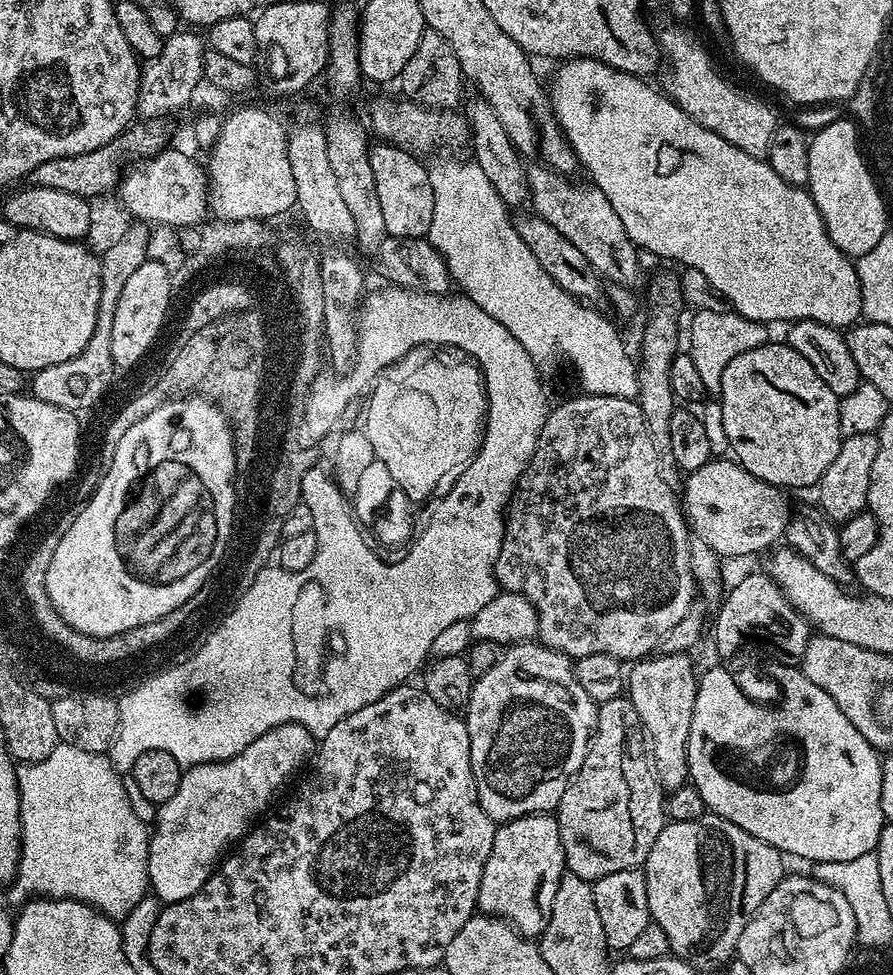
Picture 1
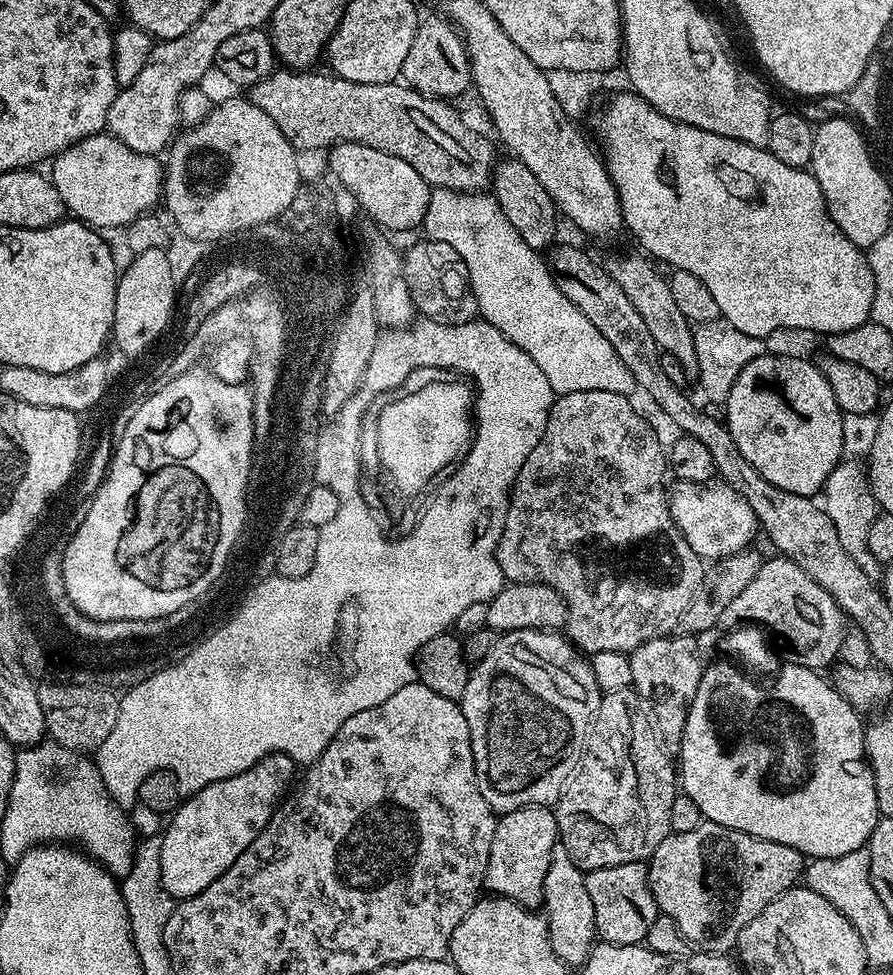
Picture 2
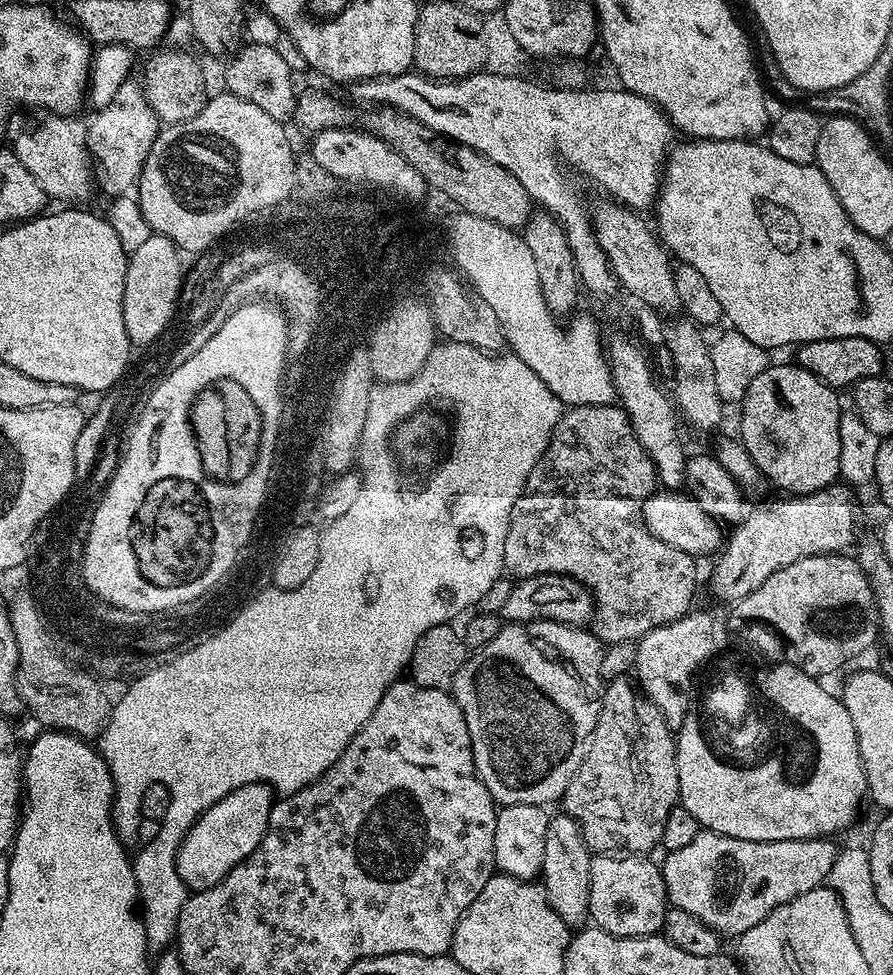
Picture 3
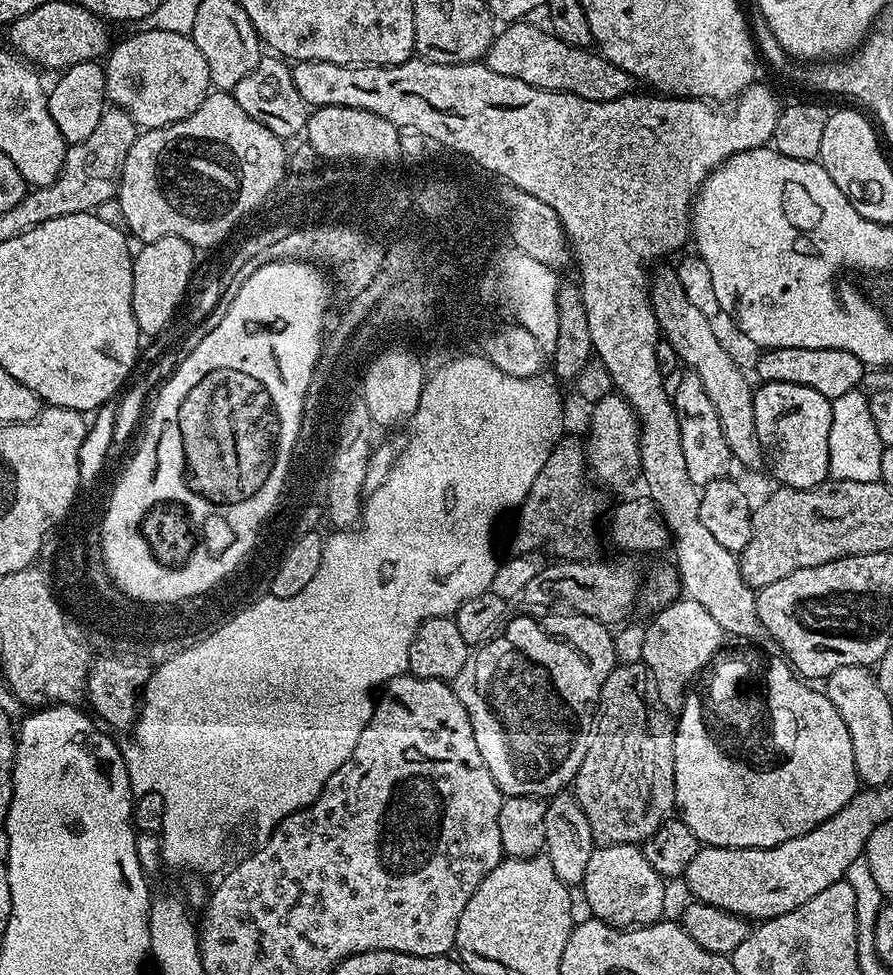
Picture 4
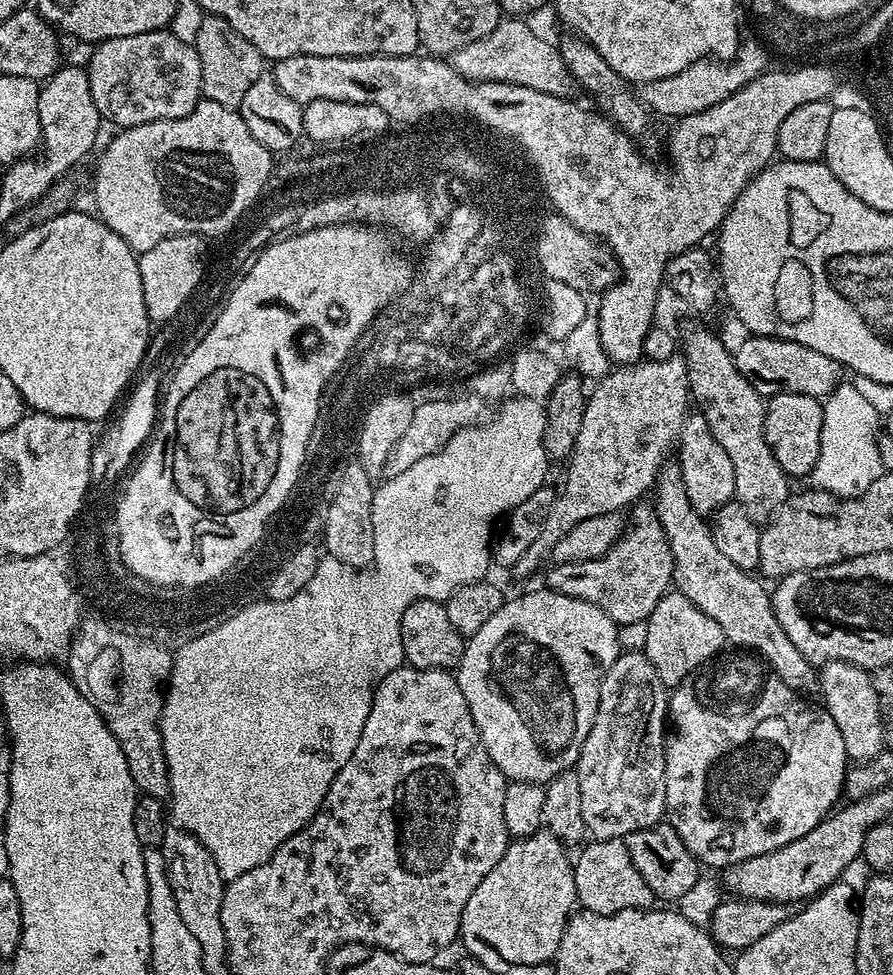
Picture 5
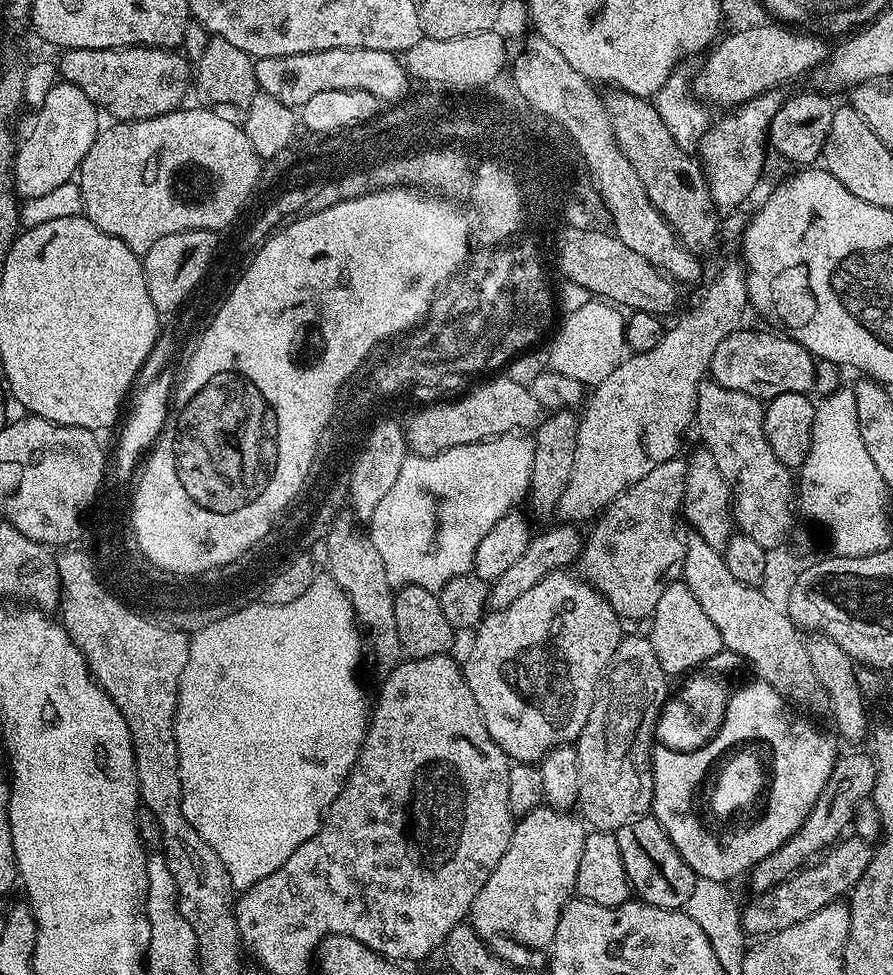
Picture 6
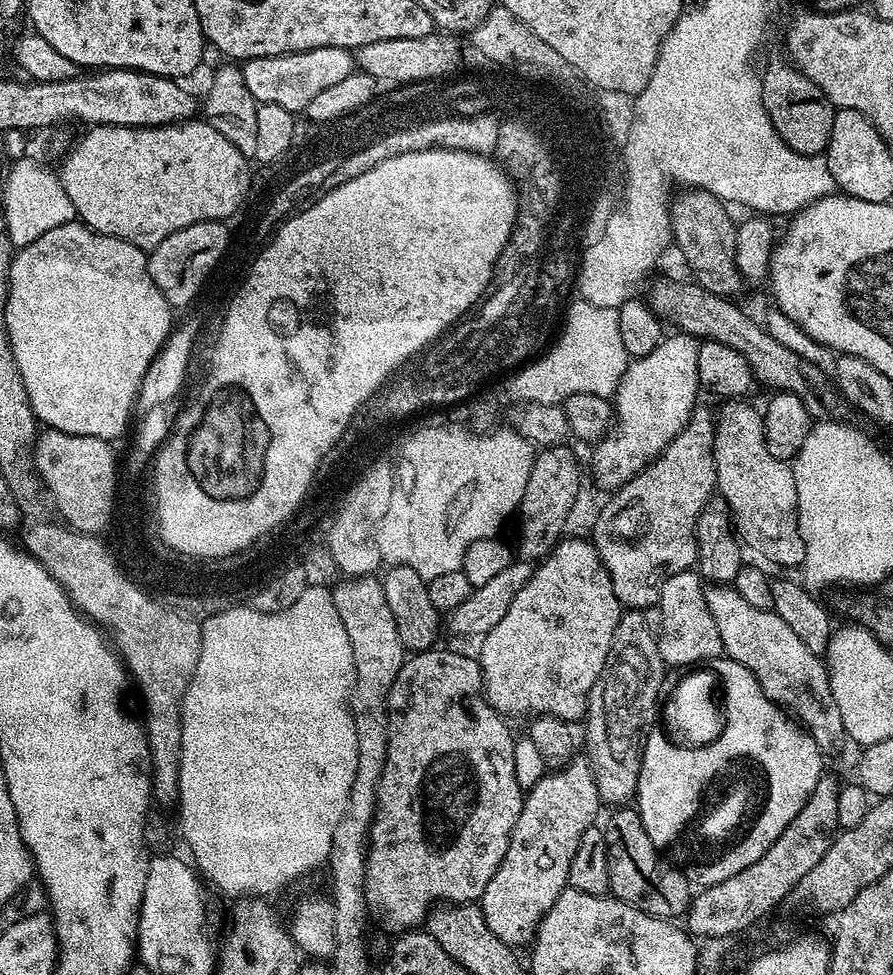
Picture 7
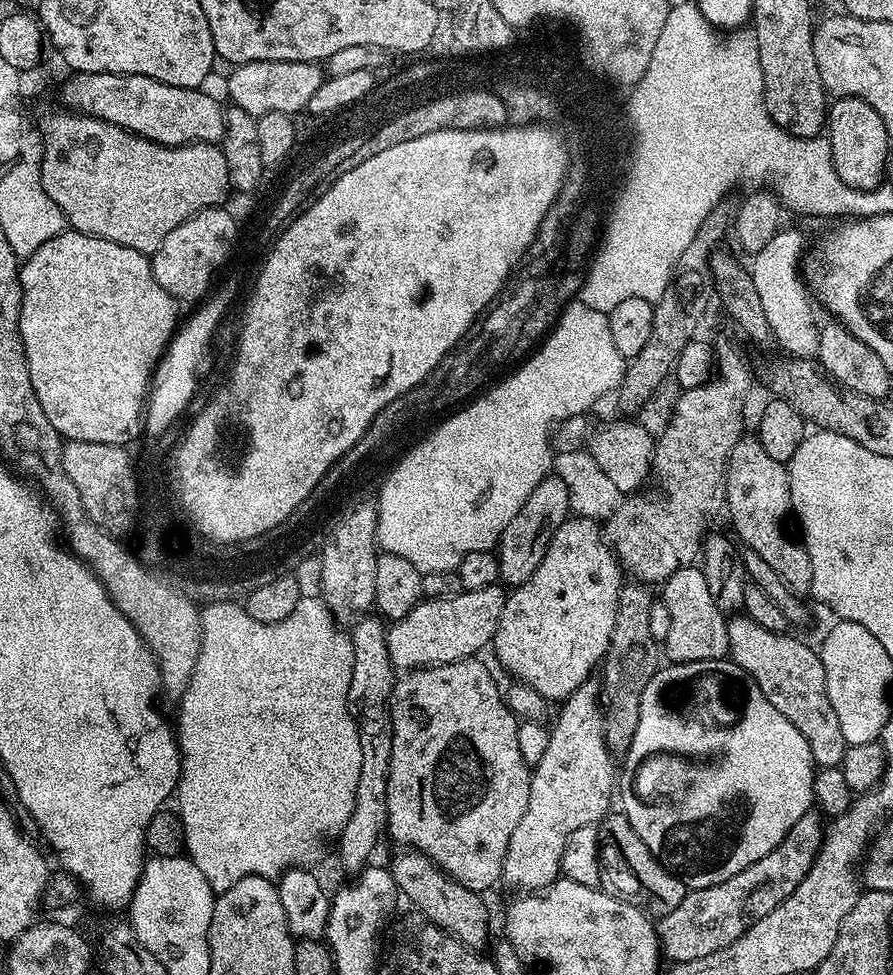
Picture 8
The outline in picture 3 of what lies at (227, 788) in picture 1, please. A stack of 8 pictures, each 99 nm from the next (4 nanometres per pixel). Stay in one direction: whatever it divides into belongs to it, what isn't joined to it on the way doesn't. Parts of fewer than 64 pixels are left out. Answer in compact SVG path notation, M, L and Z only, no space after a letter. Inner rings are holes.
M247 784L219 800L194 822L176 855L180 880L192 892L201 892L226 878L262 842L274 803L271 784Z

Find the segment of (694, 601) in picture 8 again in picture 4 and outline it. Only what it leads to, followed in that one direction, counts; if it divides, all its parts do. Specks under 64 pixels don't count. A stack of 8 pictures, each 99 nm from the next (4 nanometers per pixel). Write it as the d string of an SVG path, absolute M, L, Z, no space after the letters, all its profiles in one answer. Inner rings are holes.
M687 598L673 600L653 616L656 617L645 627L642 663L648 670L657 701L669 713L676 714L684 707L684 695L690 685L721 651L720 643L726 640L726 634L704 607Z

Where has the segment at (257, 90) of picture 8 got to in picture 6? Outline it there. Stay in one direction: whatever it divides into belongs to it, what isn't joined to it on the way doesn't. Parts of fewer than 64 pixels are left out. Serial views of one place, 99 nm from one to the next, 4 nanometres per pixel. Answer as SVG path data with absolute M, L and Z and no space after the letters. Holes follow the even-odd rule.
M339 48L289 56L262 56L256 60L257 89L270 94L270 98L278 98L278 102L293 110L299 110L314 94L322 94L322 90L367 90L381 102L397 102L407 87L408 76L401 57L386 50Z

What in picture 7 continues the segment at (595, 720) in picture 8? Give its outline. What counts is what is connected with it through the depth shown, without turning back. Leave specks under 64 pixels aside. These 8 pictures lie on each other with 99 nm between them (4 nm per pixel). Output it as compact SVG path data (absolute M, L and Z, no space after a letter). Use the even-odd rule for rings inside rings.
M573 758L557 770L549 771L533 788L527 789L524 805L518 814L518 822L510 834L510 846L498 866L494 870L494 878L486 885L486 890L478 901L482 914L486 918L486 926L502 938L502 942L512 945L513 949L531 945L536 939L536 930L542 918L554 906L554 902L568 887L570 862L574 862L574 850L578 850L578 842L582 842L582 834L597 823L596 815L602 809L600 791L592 773L592 765L584 758Z

